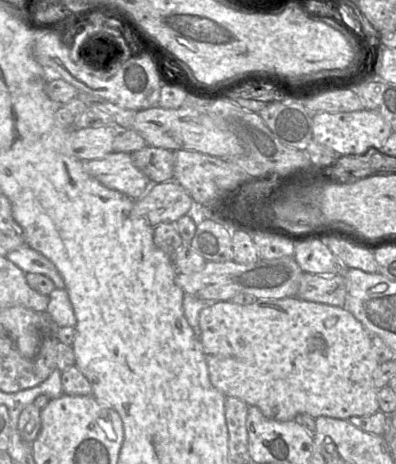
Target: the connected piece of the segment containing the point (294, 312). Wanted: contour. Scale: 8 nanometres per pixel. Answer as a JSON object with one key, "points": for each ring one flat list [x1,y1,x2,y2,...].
{"points":[[297,296,283,299,260,298,252,304,239,305,230,301,218,301,207,305,199,315,199,339,208,365,209,377,212,385,226,397,236,397,249,406,258,407,263,415,276,421,293,420,298,414,307,414,314,419,327,416,337,419,347,419,354,416,371,416,379,411,377,393,379,389,374,384,374,371,379,366,376,352,372,343,372,335,363,324,344,307,337,307,323,303,305,301]]}

